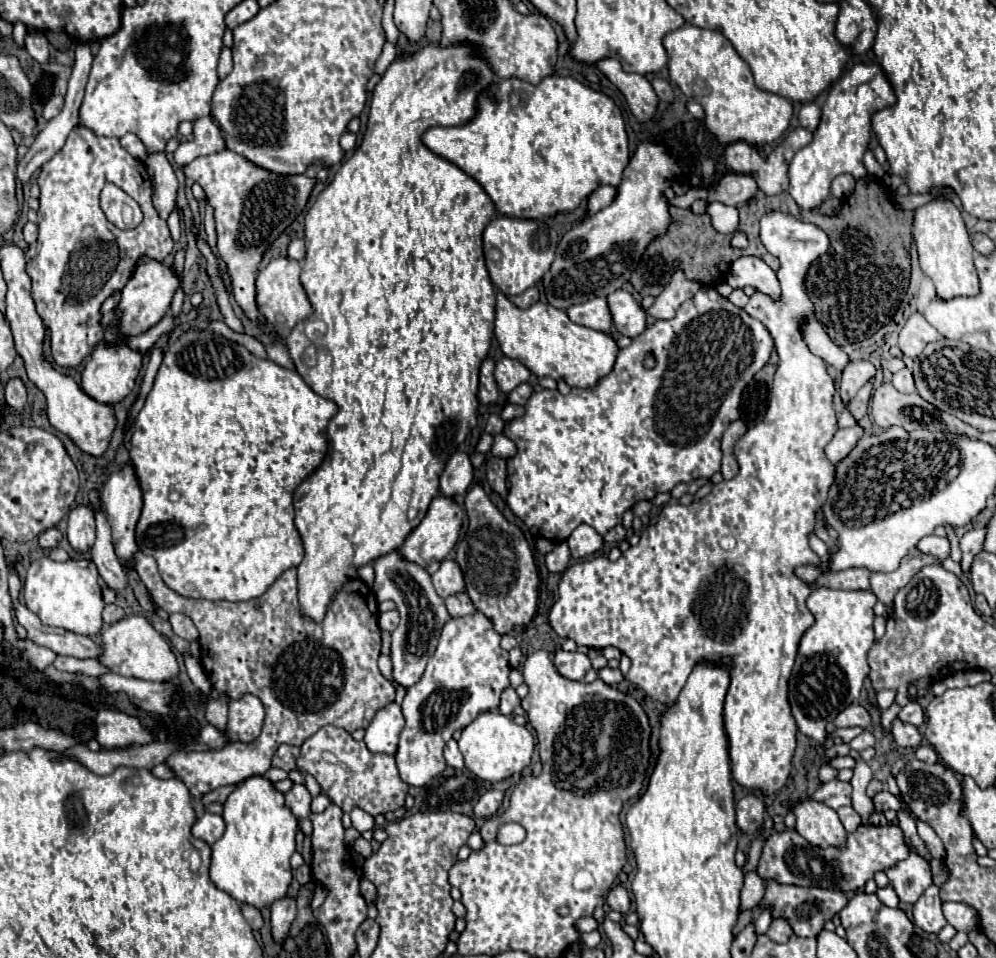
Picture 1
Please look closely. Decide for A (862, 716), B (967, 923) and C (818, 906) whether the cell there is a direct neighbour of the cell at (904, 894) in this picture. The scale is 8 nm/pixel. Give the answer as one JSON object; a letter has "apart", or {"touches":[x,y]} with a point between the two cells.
{"A":"apart","B":"apart","C":"apart"}

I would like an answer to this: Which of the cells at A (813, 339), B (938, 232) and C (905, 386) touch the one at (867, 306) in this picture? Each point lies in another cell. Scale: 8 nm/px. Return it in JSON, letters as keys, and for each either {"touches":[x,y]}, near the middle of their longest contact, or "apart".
{"A":{"touches":[826,331]},"B":{"touches":[912,226]},"C":"apart"}

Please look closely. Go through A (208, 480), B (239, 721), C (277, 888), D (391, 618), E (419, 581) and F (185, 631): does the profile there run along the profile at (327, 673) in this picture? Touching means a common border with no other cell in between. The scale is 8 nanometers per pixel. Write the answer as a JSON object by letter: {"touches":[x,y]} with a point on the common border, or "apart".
{"A":{"touches":[207,598]},"B":{"touches":[263,718]},"C":{"touches":[248,777]},"D":{"touches":[378,624]},"E":{"touches":[374,594]},"F":{"touches":[192,622]}}

